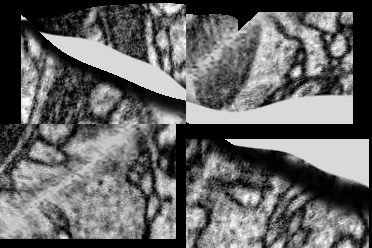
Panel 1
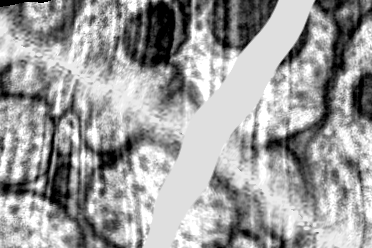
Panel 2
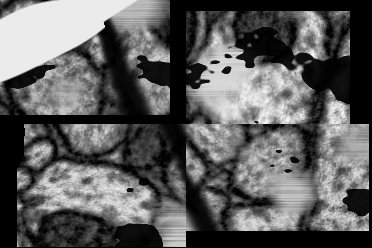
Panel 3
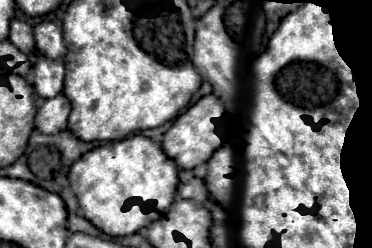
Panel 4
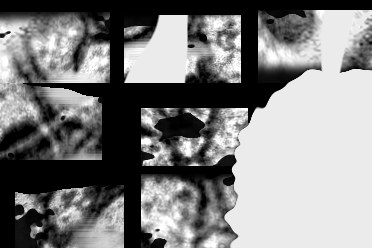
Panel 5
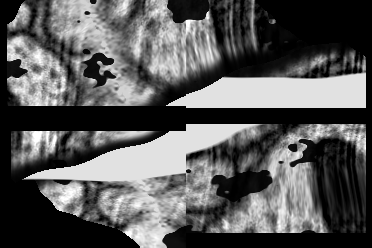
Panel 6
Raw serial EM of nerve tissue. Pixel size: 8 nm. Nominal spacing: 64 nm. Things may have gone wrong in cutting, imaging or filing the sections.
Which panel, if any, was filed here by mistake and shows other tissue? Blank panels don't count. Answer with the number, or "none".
1

